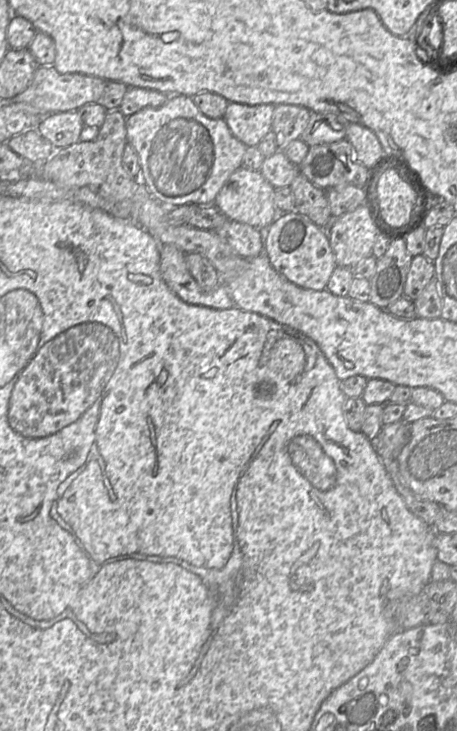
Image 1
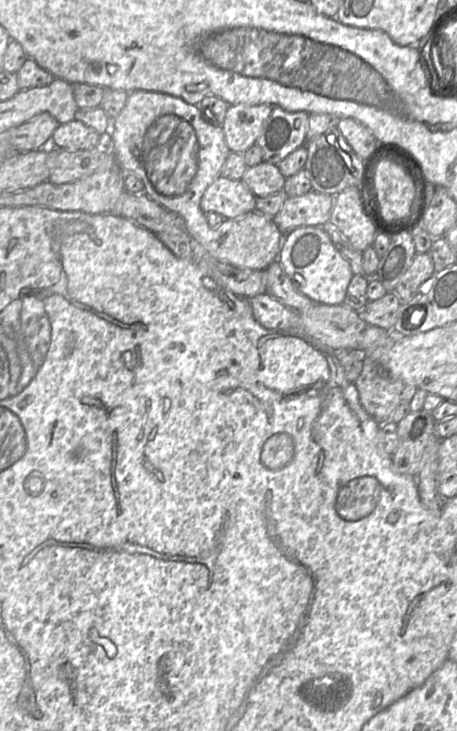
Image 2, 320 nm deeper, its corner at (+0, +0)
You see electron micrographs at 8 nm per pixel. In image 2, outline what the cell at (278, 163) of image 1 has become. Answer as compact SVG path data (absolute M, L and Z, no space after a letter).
M263 161L247 167L241 180L256 197L267 197L282 192L286 178L277 165Z

